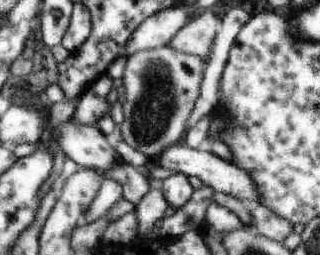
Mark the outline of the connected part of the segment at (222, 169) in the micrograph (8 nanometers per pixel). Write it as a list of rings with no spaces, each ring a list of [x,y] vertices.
[[[184,140],[176,145],[164,150],[158,159],[151,161],[155,165],[164,167],[168,171],[175,171],[176,174],[187,175],[197,184],[204,184],[206,187],[212,187],[216,192],[228,193],[232,197],[236,197],[242,201],[262,201],[262,193],[258,193],[256,183],[252,181],[252,177],[248,175],[248,171],[240,169],[240,167],[228,160],[214,155],[211,151],[202,151],[192,149],[185,144]]]

